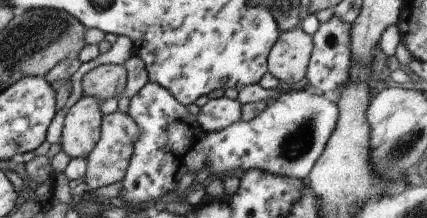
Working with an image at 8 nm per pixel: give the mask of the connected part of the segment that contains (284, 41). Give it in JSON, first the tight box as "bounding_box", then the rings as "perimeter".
{"bounding_box":[266,26,312,87],"perimeter":[[[297,26],[280,32],[266,58],[266,71],[285,87],[305,76],[312,49],[312,37]]]}

